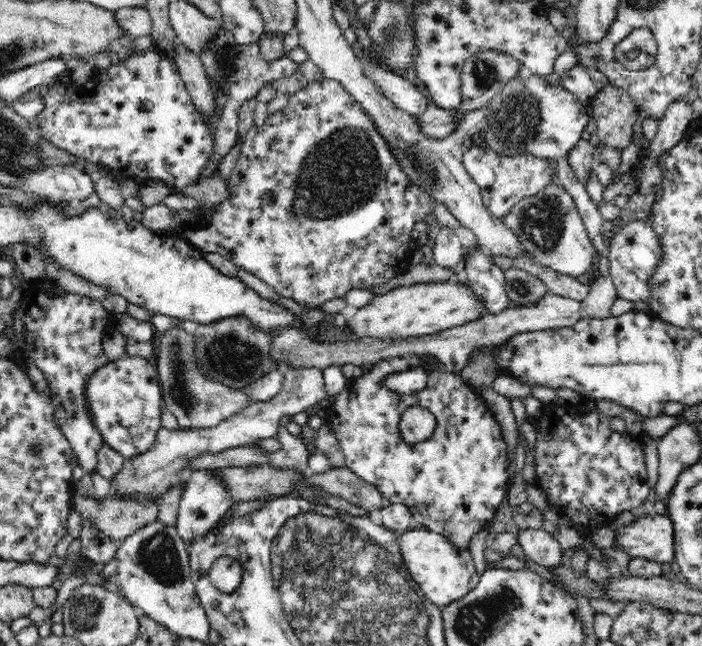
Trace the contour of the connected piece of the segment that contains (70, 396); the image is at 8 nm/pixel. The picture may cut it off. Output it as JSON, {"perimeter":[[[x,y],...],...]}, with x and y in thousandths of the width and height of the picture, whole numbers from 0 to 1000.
{"perimeter":[[[33,437],[31,452],[33,460],[17,489],[24,542],[46,556],[61,576],[73,604],[77,650],[94,673],[110,718],[127,734],[138,728],[140,695],[147,681],[134,655],[123,594],[137,573],[157,562],[144,529],[148,505],[160,498],[162,486],[151,483],[140,464],[97,455],[88,446],[77,446],[71,437]]]}

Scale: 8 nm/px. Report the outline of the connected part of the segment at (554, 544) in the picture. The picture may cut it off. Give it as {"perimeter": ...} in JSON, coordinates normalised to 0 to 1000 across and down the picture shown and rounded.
{"perimeter":[[[775,817],[741,820],[735,828],[736,839],[754,868],[779,879],[789,879],[799,873],[802,848]]]}

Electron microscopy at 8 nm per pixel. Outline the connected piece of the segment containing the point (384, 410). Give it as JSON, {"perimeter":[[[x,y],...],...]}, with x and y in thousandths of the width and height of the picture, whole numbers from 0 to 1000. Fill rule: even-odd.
{"perimeter":[[[553,554],[528,567],[517,567],[516,580],[494,591],[494,601],[476,619],[462,642],[472,653],[473,667],[484,683],[493,723],[533,751],[551,779],[581,783],[590,802],[590,813],[601,811],[595,814],[628,827],[655,850],[667,850],[670,833],[684,820],[695,817],[695,811],[704,805],[709,783],[721,769],[721,757],[728,748],[722,687],[704,639],[692,622],[689,624],[684,610],[661,593],[654,576],[635,576],[624,567],[624,573],[613,576],[610,596],[590,611],[561,608],[546,598],[546,585],[551,579],[581,573],[590,559],[591,554]],[[591,628],[608,632],[618,641],[621,663],[615,675],[604,684],[578,687],[568,667],[568,650],[581,630]]]}

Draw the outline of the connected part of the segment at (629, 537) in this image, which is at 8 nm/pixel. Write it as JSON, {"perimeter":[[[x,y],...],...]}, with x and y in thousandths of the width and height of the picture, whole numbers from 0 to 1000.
{"perimeter":[[[937,794],[912,800],[886,817],[876,817],[872,848],[885,848],[897,864],[919,864],[952,875],[963,864],[960,808],[949,796]]]}

